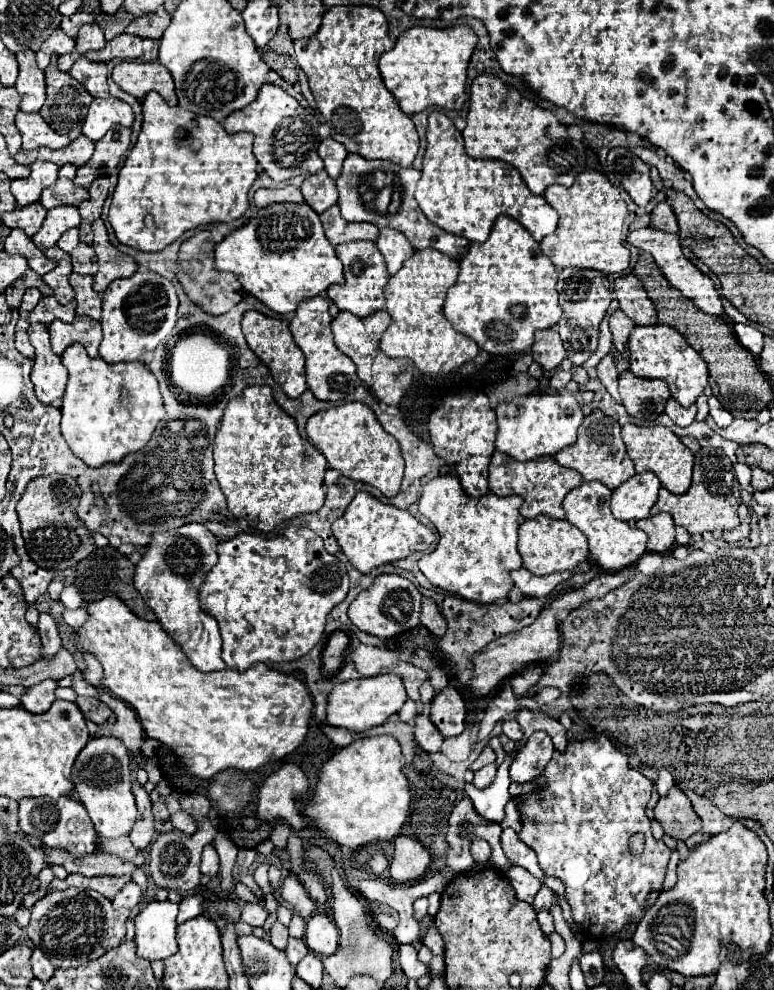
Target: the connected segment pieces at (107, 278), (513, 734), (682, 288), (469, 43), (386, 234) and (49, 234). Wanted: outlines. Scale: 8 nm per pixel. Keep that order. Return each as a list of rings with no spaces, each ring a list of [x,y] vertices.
[[[96,219],[92,223],[92,231],[94,231],[94,251],[96,251],[96,257],[98,257],[98,273],[94,275],[94,291],[102,293],[106,291],[106,287],[118,279],[118,277],[130,277],[132,273],[136,273],[138,265],[132,257],[120,253],[112,243],[110,243],[110,237],[108,237],[108,231],[106,231],[106,225],[102,219]]]
[[[514,719],[502,723],[502,733],[508,735],[510,739],[514,739],[514,741],[520,741],[520,739],[524,737],[524,735],[522,735],[522,727],[520,727],[518,721],[514,721]]]
[[[644,227],[644,229],[638,229],[638,231],[630,231],[626,239],[628,239],[628,243],[648,251],[654,257],[656,265],[662,269],[662,273],[668,279],[668,283],[672,287],[676,287],[682,295],[692,299],[704,313],[710,313],[710,315],[722,315],[724,313],[722,299],[720,299],[720,295],[718,295],[718,291],[714,287],[714,281],[682,255],[682,245],[680,245],[680,237],[678,235],[664,233],[664,231],[652,229],[652,227]]]
[[[466,25],[454,29],[412,27],[398,37],[392,51],[380,55],[380,75],[406,115],[420,113],[428,107],[460,111],[466,101],[468,63],[474,47],[476,35]]]
[[[382,229],[376,245],[386,259],[386,267],[390,275],[394,275],[404,265],[404,261],[414,255],[414,249],[410,247],[408,239],[394,229]]]
[[[58,207],[58,209],[50,209],[40,231],[32,237],[34,245],[40,251],[46,251],[48,247],[56,245],[58,239],[62,237],[62,233],[66,233],[72,227],[80,225],[80,213],[78,207]]]

